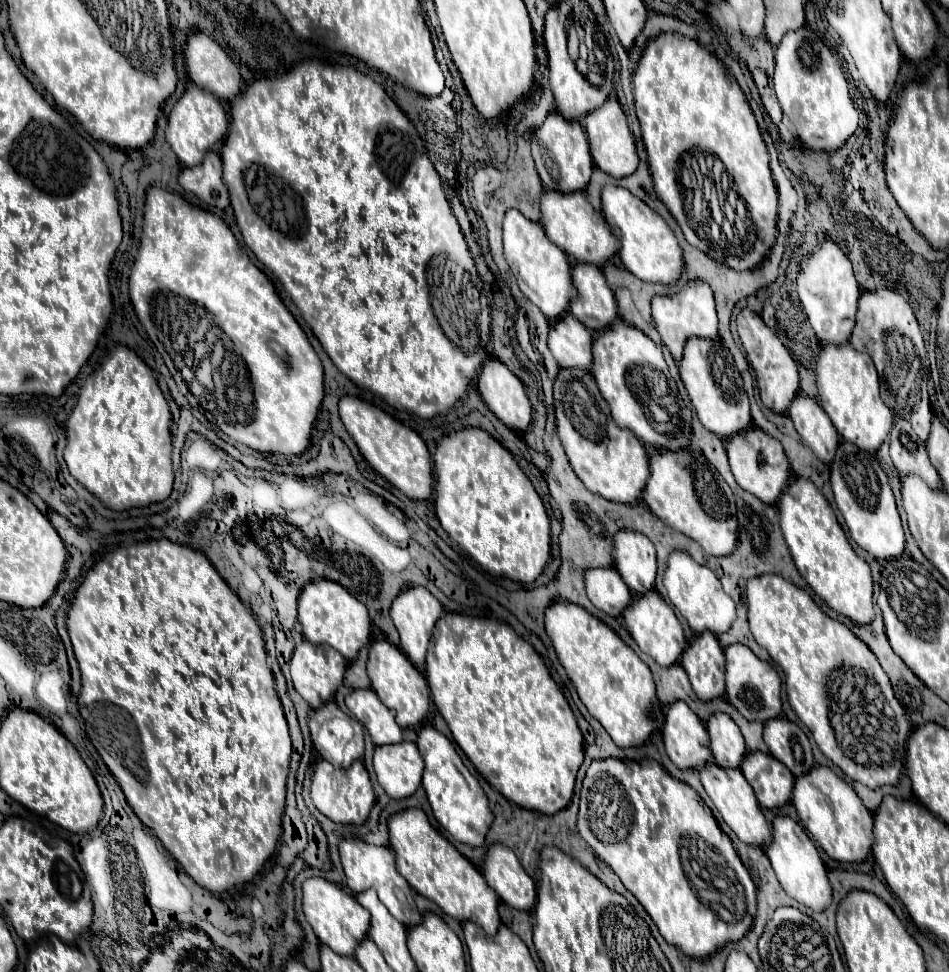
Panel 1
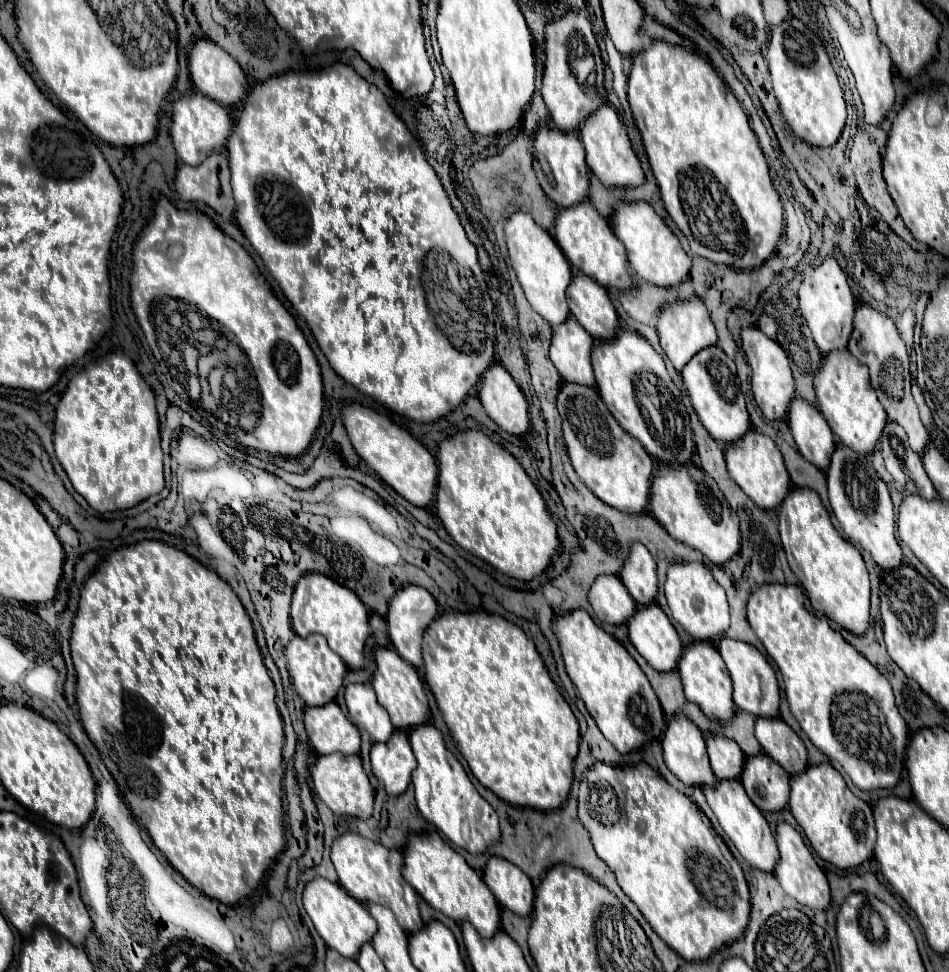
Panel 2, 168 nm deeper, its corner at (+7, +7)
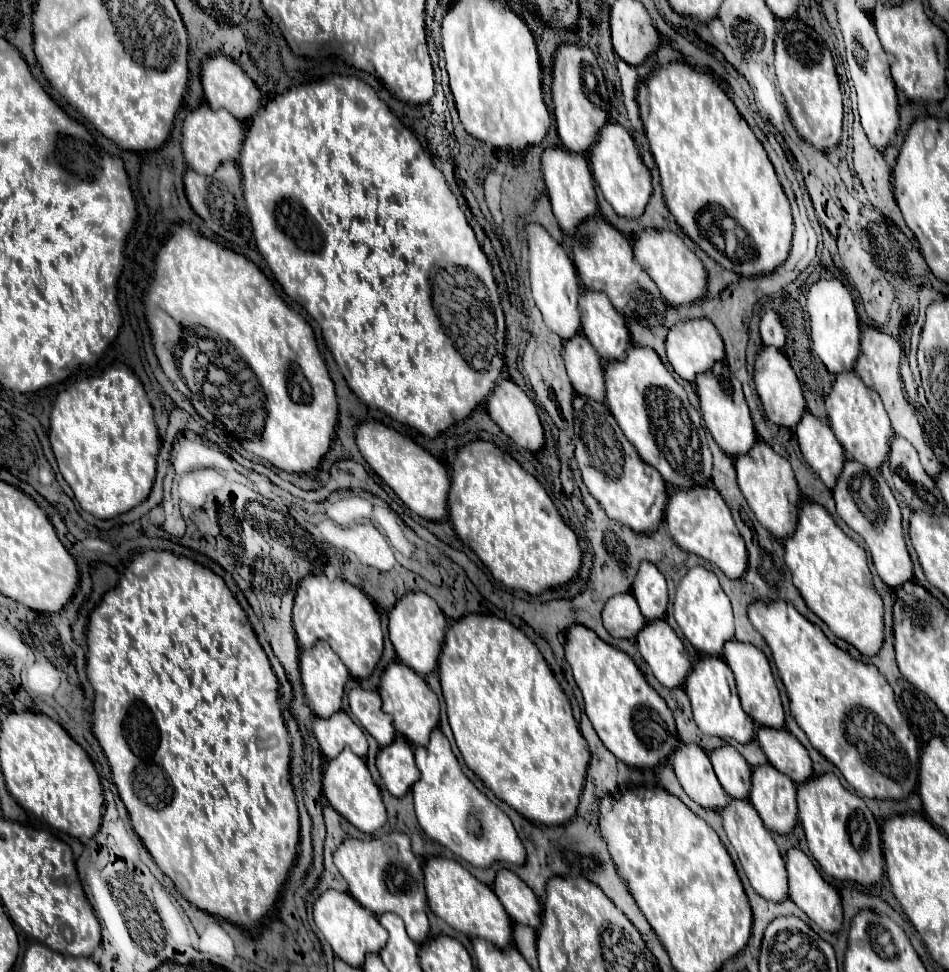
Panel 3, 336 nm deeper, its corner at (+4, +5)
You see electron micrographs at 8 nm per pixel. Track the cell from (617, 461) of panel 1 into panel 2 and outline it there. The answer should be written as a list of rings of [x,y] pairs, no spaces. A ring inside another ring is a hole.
[[[563,382],[557,394],[557,410],[563,418],[563,440],[567,454],[583,484],[587,484],[587,488],[607,506],[623,512],[645,510],[655,464],[643,444],[621,430],[597,390],[577,382]]]

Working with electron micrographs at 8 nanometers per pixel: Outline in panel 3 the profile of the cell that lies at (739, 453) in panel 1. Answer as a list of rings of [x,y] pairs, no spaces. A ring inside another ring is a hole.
[[[756,442],[748,454],[736,458],[734,466],[738,472],[738,486],[750,510],[758,518],[758,522],[778,540],[792,536],[794,520],[798,520],[800,492],[798,492],[798,484],[790,462],[784,456],[776,454],[766,442]],[[792,510],[794,510],[794,520],[792,520]]]

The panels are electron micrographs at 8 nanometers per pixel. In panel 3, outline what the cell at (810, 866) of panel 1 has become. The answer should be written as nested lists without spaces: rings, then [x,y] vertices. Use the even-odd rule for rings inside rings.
[[[792,848],[788,852],[786,858],[786,870],[788,870],[788,878],[790,878],[790,900],[802,910],[806,912],[806,916],[816,922],[824,932],[840,932],[842,928],[842,904],[840,904],[840,896],[834,890],[834,886],[830,886],[822,874],[818,872],[818,868],[814,866],[814,862],[798,848]]]

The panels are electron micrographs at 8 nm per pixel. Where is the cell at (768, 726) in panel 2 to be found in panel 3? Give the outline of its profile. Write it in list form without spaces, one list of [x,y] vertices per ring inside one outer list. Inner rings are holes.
[[[762,726],[758,728],[756,738],[770,764],[792,778],[794,784],[802,784],[812,778],[812,760],[808,756],[808,750],[788,730]]]

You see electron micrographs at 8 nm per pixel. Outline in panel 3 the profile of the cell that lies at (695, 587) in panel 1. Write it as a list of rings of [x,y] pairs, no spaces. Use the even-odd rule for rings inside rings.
[[[690,568],[686,576],[678,582],[676,598],[674,598],[674,618],[682,628],[688,642],[702,654],[722,656],[722,648],[728,640],[734,640],[734,622],[732,622],[732,606],[724,590],[720,588],[718,578],[702,568]]]

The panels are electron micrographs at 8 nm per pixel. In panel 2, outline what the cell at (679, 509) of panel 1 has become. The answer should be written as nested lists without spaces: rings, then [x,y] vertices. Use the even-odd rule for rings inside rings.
[[[661,464],[651,480],[649,508],[677,542],[703,552],[715,564],[723,564],[739,552],[739,518],[717,482],[703,468]]]

